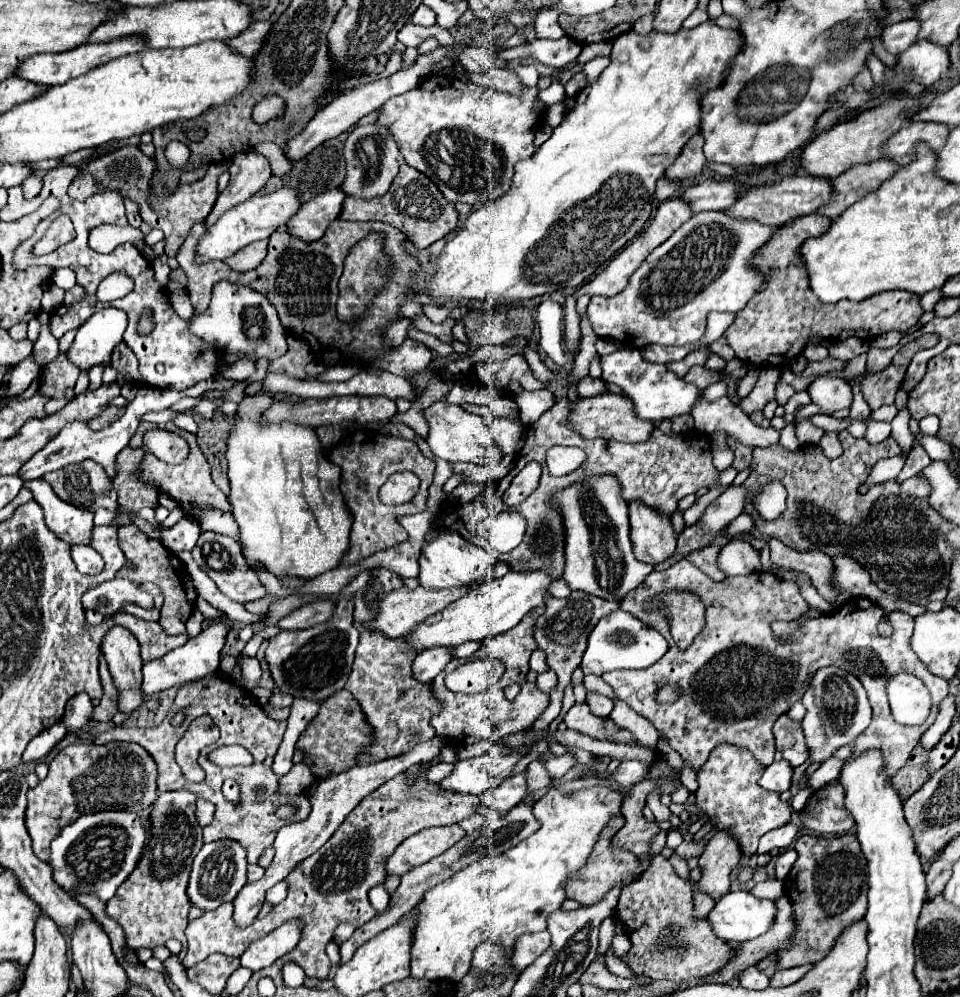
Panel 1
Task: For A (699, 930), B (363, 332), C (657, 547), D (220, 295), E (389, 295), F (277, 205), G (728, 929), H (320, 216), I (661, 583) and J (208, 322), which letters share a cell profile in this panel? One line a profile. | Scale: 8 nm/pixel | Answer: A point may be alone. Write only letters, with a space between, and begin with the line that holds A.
A
B E
C
D J
F
G
H
I

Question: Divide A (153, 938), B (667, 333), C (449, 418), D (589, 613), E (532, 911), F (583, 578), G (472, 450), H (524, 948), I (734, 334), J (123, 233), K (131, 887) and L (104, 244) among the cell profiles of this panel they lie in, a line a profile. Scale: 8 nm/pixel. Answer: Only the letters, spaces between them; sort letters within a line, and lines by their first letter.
A K
B
C G
D
E
F
H
I
J L

